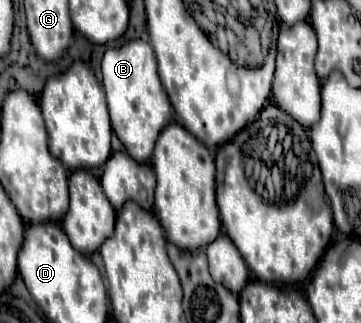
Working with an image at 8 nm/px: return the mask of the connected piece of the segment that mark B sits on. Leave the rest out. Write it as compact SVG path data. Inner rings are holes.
M131 40L119 48L111 48L101 60L101 74L113 132L123 142L127 154L133 160L147 164L151 160L153 144L161 128L173 120L173 108L157 76L157 60L153 56L153 48L145 40Z

